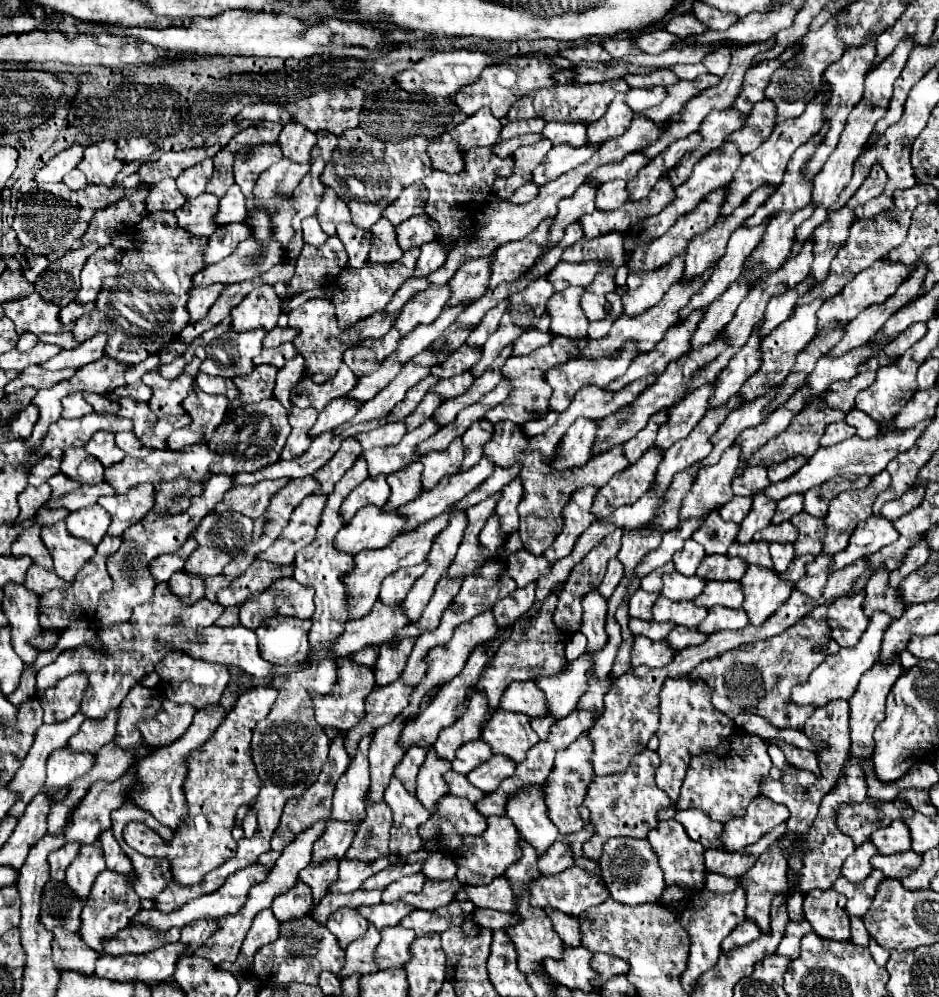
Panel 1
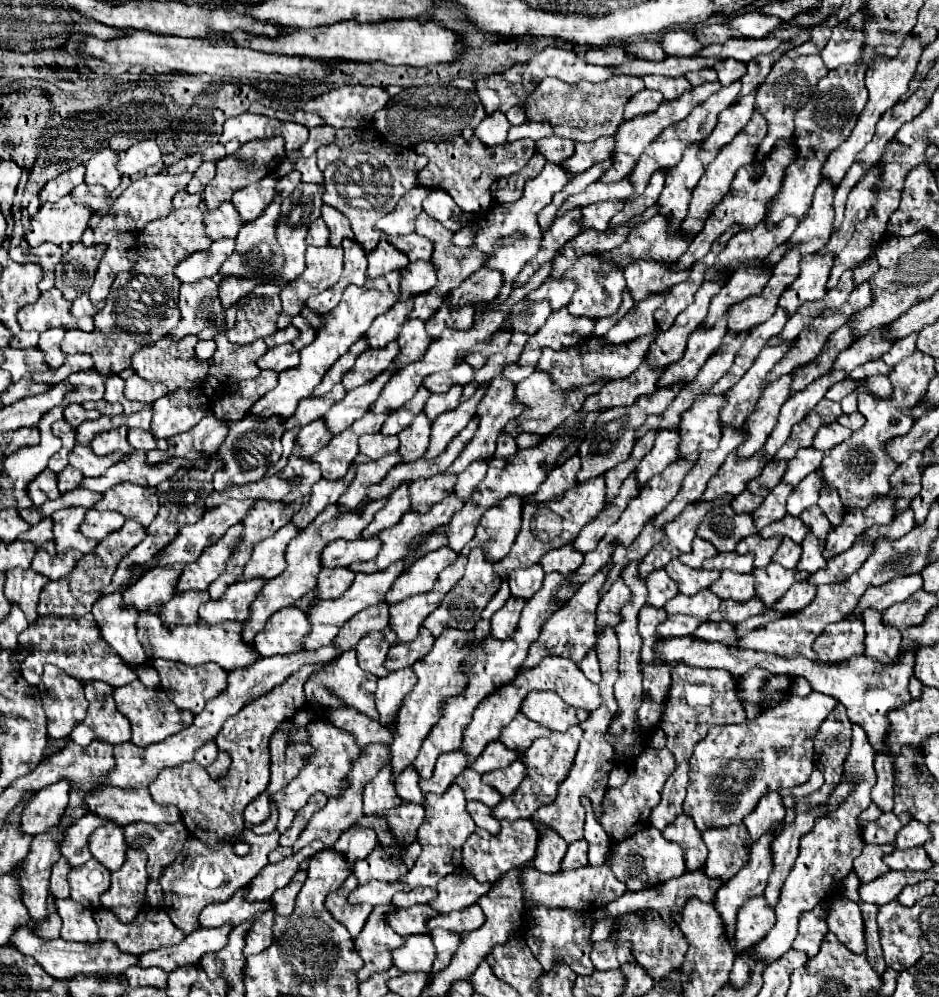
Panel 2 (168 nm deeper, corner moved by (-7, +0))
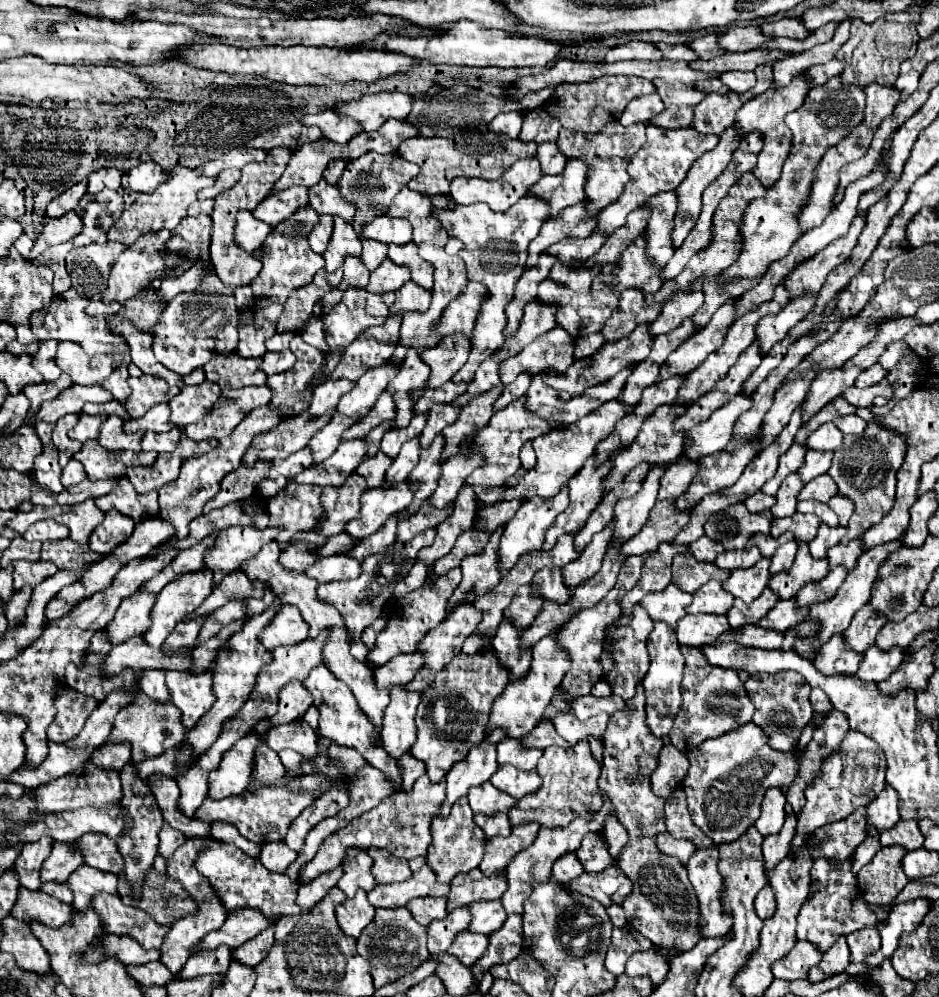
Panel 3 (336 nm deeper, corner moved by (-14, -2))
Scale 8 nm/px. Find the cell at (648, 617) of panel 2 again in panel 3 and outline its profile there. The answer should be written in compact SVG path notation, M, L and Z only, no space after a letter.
M654 623L654 631L648 637L648 653L650 653L650 669L646 679L642 681L644 693L646 693L646 725L650 727L650 733L654 737L666 737L672 729L674 715L678 713L682 705L680 697L680 681L684 671L684 657L680 653L680 645L676 639L676 633L666 623Z

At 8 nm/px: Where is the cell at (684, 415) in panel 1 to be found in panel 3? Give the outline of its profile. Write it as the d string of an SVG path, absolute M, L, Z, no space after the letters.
M652 469L648 477L642 483L642 489L630 497L630 499L620 499L614 507L614 539L612 543L618 543L618 539L630 539L634 537L644 525L650 515L650 509L656 503L658 495L658 481L662 477L662 469Z

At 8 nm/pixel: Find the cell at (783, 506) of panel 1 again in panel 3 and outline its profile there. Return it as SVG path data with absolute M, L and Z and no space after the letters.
M824 473L824 475L812 479L810 483L806 483L804 489L800 491L798 499L818 499L818 501L824 501L826 503L836 493L838 493L838 487L836 487L834 479Z

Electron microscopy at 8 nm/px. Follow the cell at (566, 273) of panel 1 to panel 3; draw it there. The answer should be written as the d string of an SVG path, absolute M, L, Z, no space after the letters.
M538 301L528 303L526 309L524 309L524 317L520 321L520 327L518 327L516 335L506 339L508 355L518 353L522 347L532 343L542 333L554 329L554 325L556 325L554 313L556 313L556 305L542 305Z

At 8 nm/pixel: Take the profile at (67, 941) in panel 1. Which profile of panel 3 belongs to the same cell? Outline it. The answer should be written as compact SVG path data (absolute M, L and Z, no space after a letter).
M22 887L22 891L18 891L18 903L14 903L14 911L10 911L10 915L24 923L36 921L48 927L62 927L64 923L70 923L72 911L74 909L70 905L64 905L42 891L28 891Z

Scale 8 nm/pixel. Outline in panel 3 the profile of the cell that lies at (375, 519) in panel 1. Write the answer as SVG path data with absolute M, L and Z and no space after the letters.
M332 555L318 559L312 567L306 569L306 575L316 579L318 583L356 579L360 575L360 561L346 555Z

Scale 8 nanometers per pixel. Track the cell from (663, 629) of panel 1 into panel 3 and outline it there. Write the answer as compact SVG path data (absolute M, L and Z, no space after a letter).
M686 615L678 621L676 637L680 645L704 647L706 643L714 643L716 637L728 629L726 615Z

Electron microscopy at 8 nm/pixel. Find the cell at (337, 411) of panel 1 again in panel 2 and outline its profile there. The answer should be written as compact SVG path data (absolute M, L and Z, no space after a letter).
M323 419L313 421L309 425L305 425L299 435L297 435L297 443L301 445L301 455L303 457L311 457L315 455L321 447L325 447L331 441L331 433L327 429L327 423Z

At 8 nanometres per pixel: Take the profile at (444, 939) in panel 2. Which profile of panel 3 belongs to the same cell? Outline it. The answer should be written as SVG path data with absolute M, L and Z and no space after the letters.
M462 931L458 933L458 937L454 939L454 943L450 945L450 955L458 957L464 965L474 965L474 961L478 961L488 947L488 937L480 935L480 933L472 933L472 931Z

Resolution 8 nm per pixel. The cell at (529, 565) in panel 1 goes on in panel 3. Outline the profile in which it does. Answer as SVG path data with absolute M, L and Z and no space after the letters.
M531 585L521 587L521 594L514 595L510 605L504 611L504 617L514 623L514 627L530 627L530 623L536 617L536 611L542 607L542 599L534 597L531 592Z

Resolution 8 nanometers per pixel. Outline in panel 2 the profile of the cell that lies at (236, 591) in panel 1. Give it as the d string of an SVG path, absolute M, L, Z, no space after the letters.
M255 577L251 581L229 585L219 599L209 599L199 607L199 617L209 625L217 625L227 619L245 621L247 613L251 613L251 601L255 601L259 589L263 589L263 583L267 583L267 579Z

